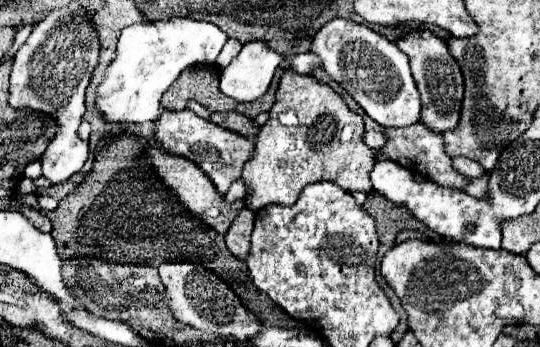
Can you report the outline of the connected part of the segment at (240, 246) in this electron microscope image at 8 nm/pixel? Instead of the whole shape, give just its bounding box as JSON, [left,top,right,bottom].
[225,208,255,260]

